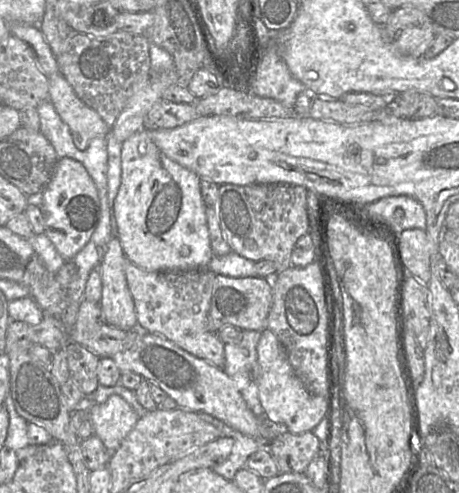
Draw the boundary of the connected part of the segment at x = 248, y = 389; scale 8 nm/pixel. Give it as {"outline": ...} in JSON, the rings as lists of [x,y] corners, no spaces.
{"outline":[[[242,330],[239,343],[224,344],[225,363],[222,370],[236,384],[248,408],[257,417],[266,417],[258,393],[259,365],[257,344],[261,332]]]}

